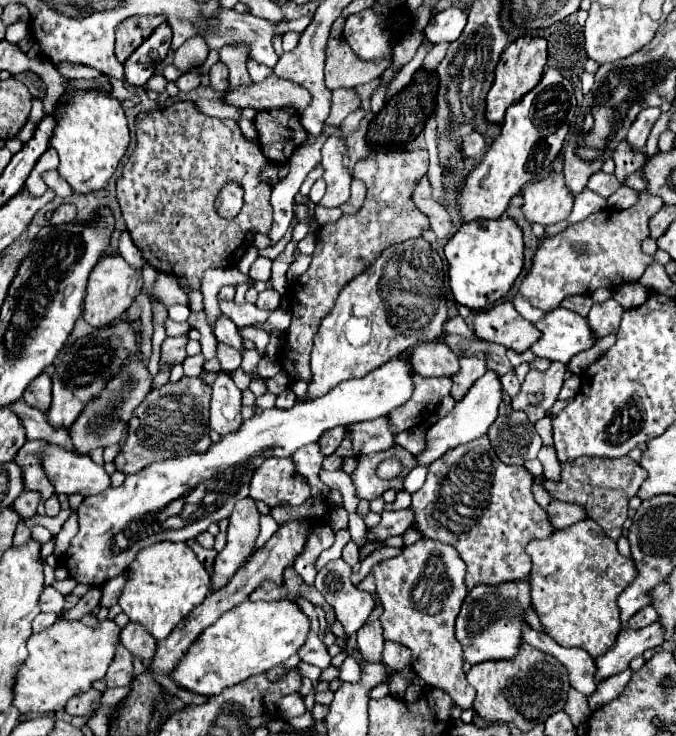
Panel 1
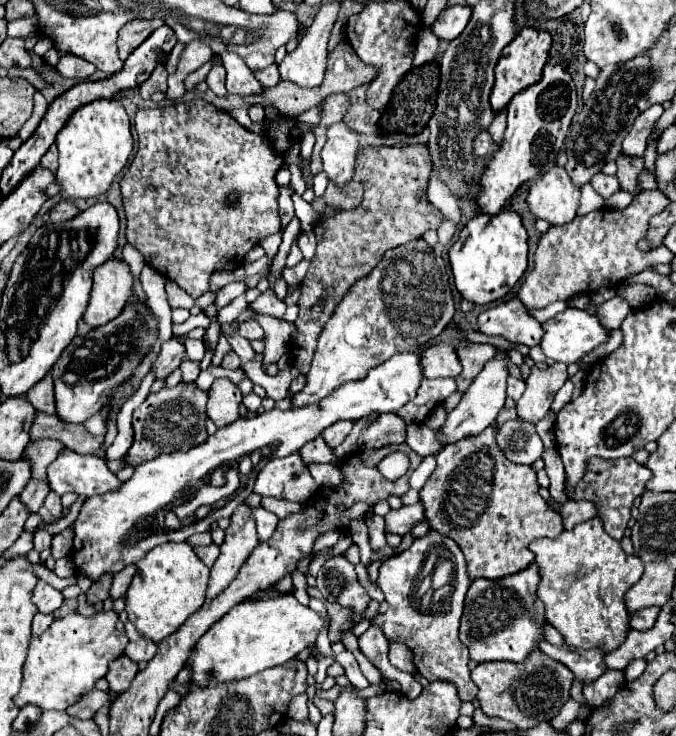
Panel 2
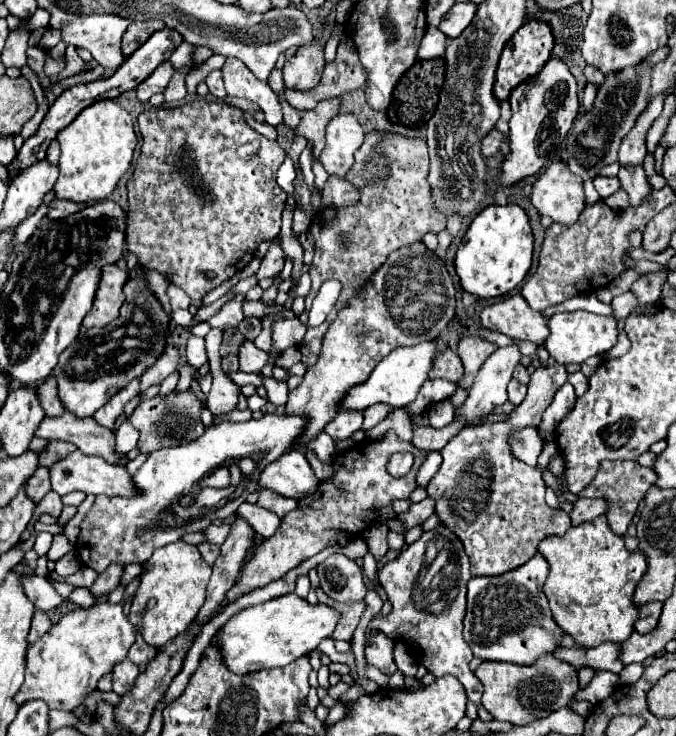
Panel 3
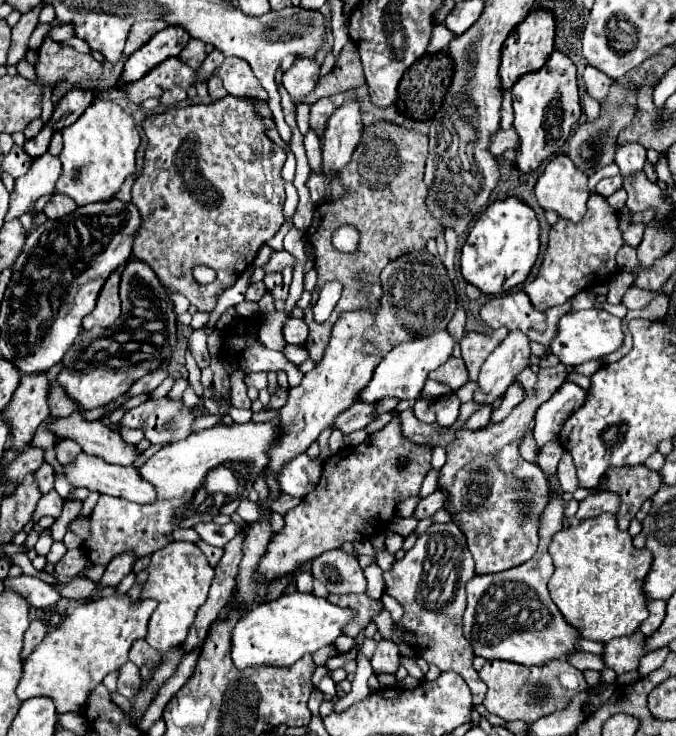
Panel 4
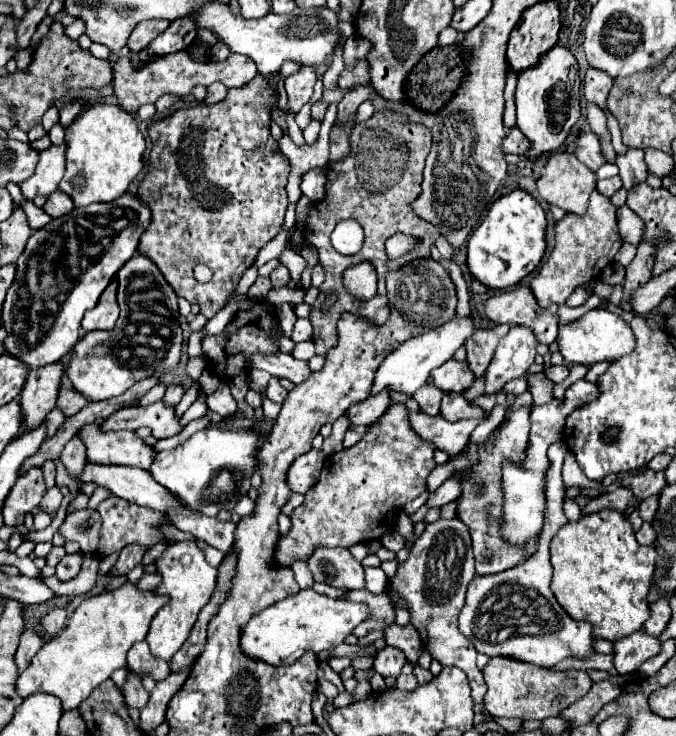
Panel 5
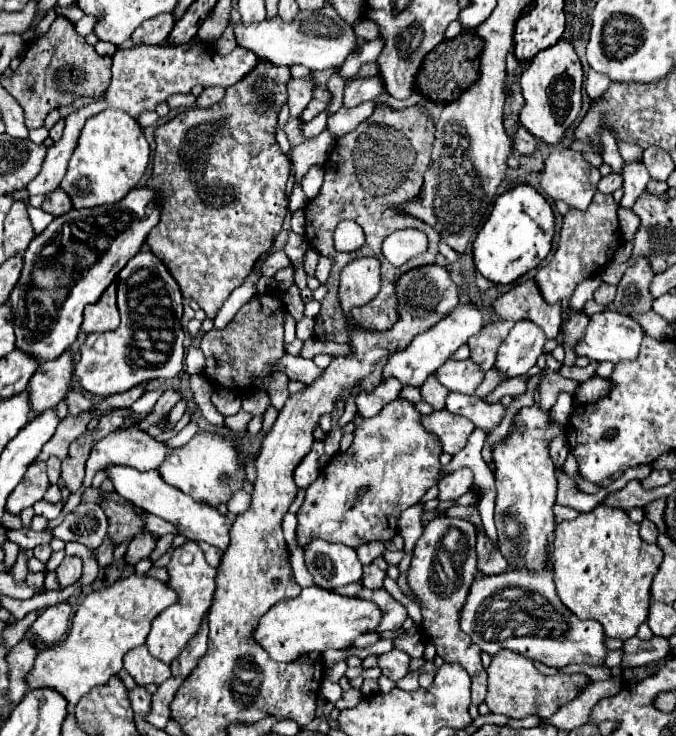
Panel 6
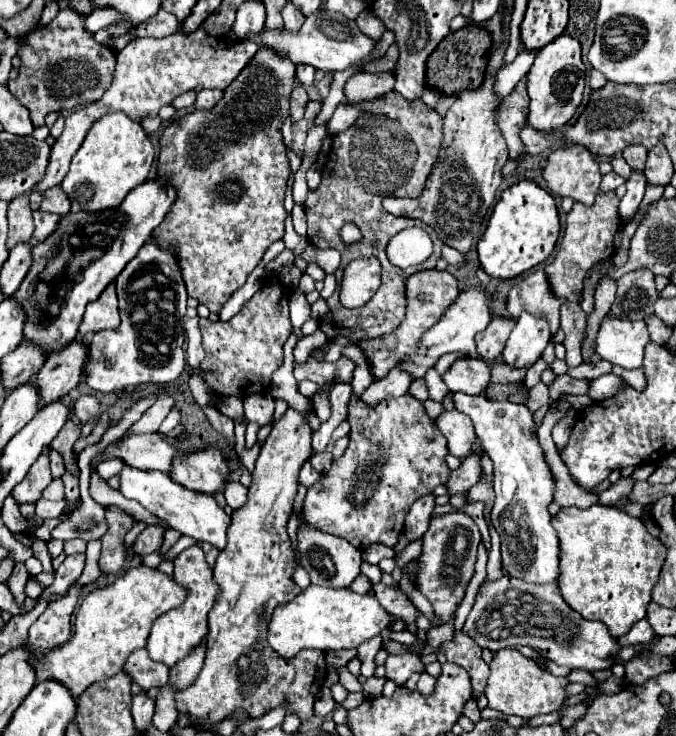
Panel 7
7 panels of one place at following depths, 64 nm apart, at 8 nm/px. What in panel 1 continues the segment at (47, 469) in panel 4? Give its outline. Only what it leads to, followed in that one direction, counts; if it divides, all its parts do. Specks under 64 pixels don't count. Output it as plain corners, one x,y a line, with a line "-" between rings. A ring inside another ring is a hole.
22,492
22,494
12,502
12,506
14,506
16,512
20,512
20,516
26,520
26,518
30,518
30,516
36,514
38,500
40,500
40,494
38,494
38,492

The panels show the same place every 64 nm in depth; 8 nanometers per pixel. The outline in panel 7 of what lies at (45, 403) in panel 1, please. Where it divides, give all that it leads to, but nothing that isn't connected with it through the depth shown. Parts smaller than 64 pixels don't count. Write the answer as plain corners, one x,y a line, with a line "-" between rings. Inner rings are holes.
82,394
78,400
72,402
72,412
80,422
88,422
88,418
98,418
100,402
94,396

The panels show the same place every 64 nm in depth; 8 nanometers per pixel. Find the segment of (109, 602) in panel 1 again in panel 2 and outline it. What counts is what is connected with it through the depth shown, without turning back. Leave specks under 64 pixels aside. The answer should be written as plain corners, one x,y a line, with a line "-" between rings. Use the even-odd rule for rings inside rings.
128,566
128,568
124,568
122,572
118,572
118,574
112,578
112,588
110,588
110,598
112,598
112,600
118,600
118,598
122,598
122,596
126,594
134,572
136,572
136,566

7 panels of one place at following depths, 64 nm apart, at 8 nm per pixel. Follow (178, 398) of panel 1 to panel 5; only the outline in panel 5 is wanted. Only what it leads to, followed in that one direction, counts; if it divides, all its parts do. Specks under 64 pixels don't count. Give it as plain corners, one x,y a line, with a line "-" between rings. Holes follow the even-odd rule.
160,402
148,404
148,406
128,406
112,416
108,416
102,422
102,428
106,430
136,430
136,428
150,428
154,438
170,438
182,432
180,418
176,418
174,406

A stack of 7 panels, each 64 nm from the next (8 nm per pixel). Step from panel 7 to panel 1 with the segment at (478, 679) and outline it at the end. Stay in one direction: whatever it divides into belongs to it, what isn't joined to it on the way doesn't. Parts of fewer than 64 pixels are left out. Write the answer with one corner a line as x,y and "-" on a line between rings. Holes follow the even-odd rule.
420,538
416,544
404,548
398,556
386,558
372,566
376,594
384,608
380,622
384,640
398,642
411,652
411,668
428,686
440,688
450,694
456,706
470,708
474,688
466,682
462,672
462,646
454,636
454,622
466,598
464,574
466,564
458,552
438,540

